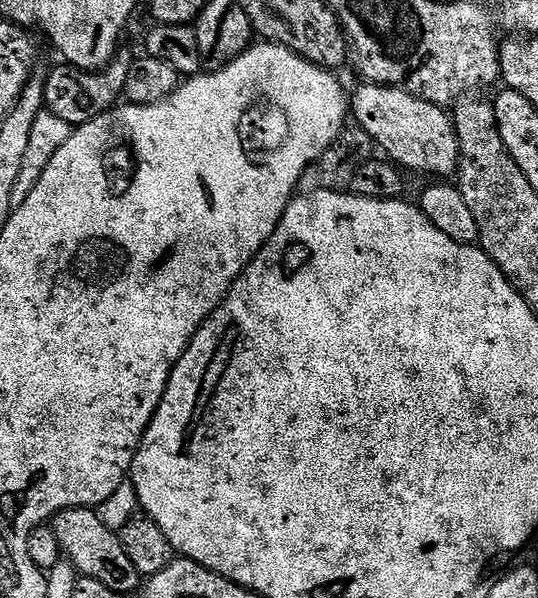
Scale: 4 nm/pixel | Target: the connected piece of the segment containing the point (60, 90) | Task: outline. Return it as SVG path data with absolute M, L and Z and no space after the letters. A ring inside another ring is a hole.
M117 51L113 61L103 70L85 70L63 66L47 73L44 82L44 107L62 122L79 126L89 124L94 118L113 111L124 96L126 78L130 74L133 53Z

